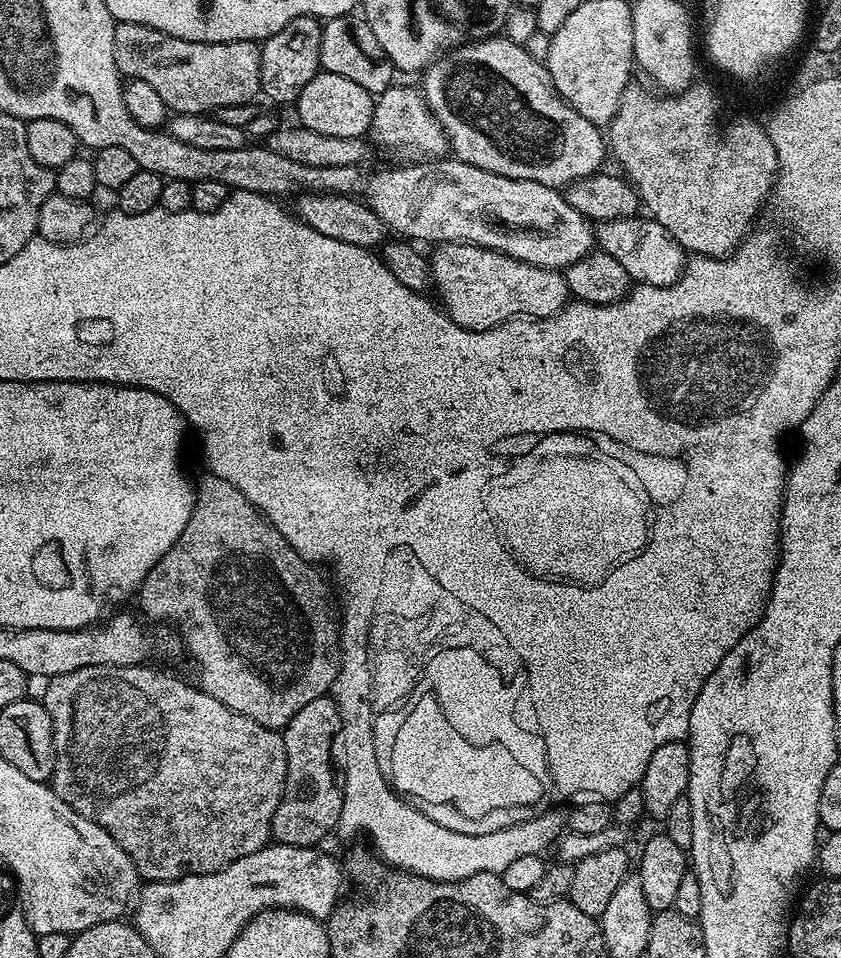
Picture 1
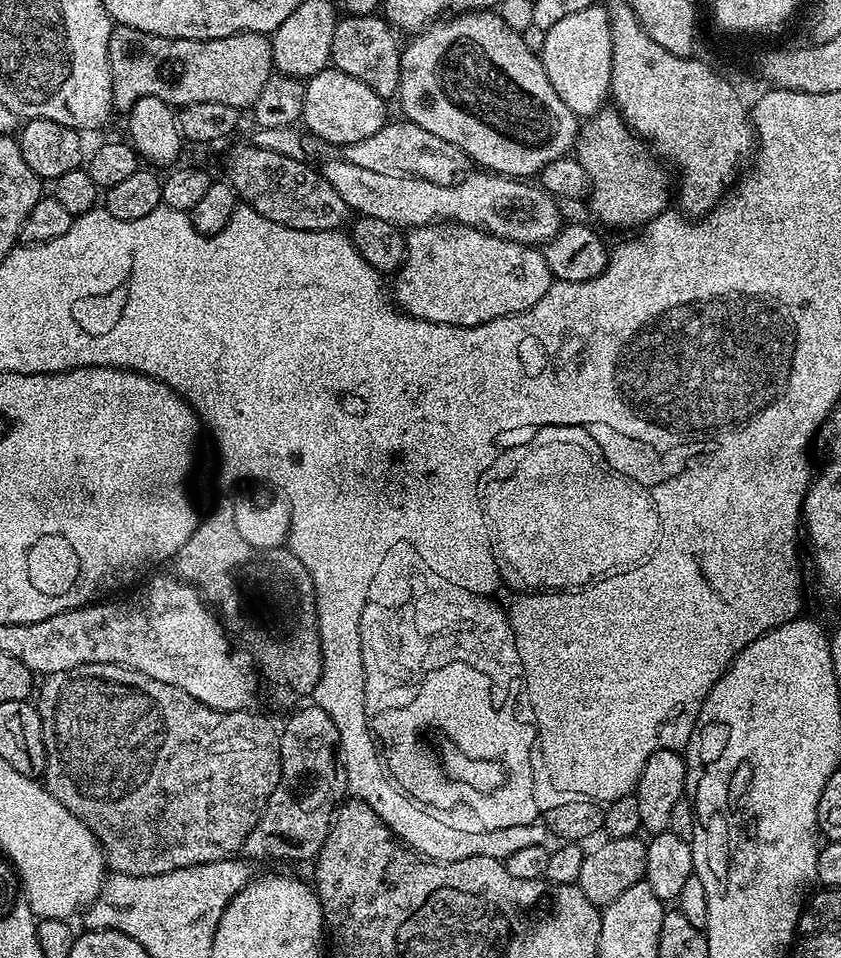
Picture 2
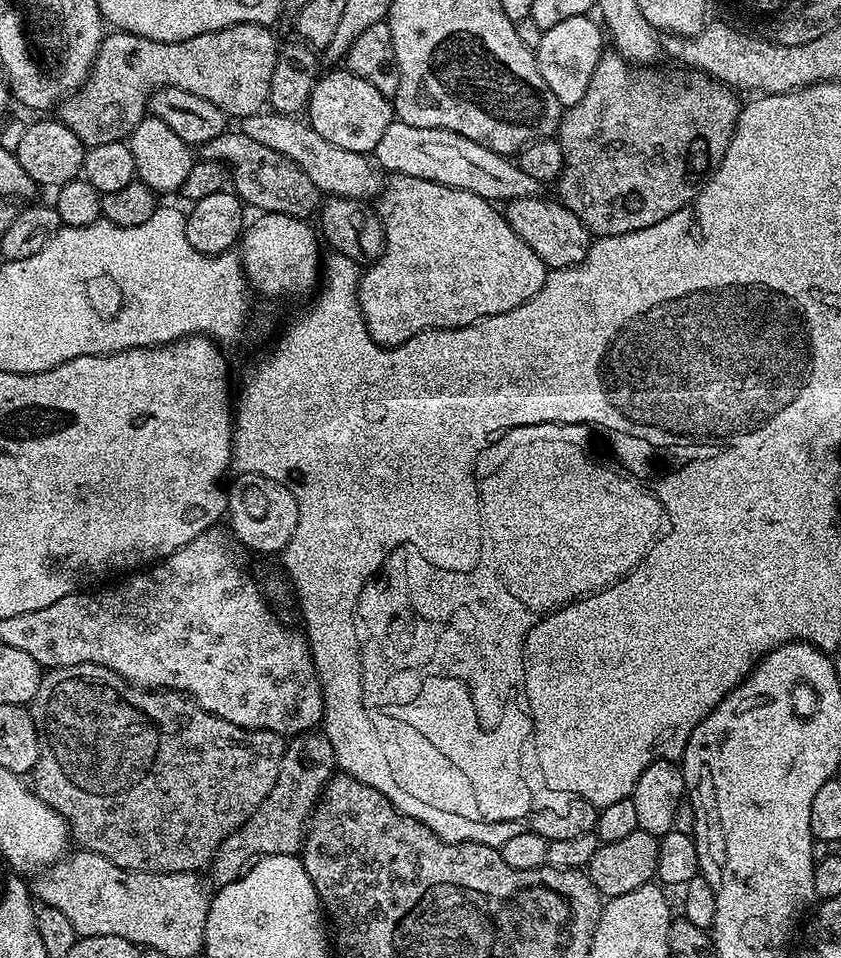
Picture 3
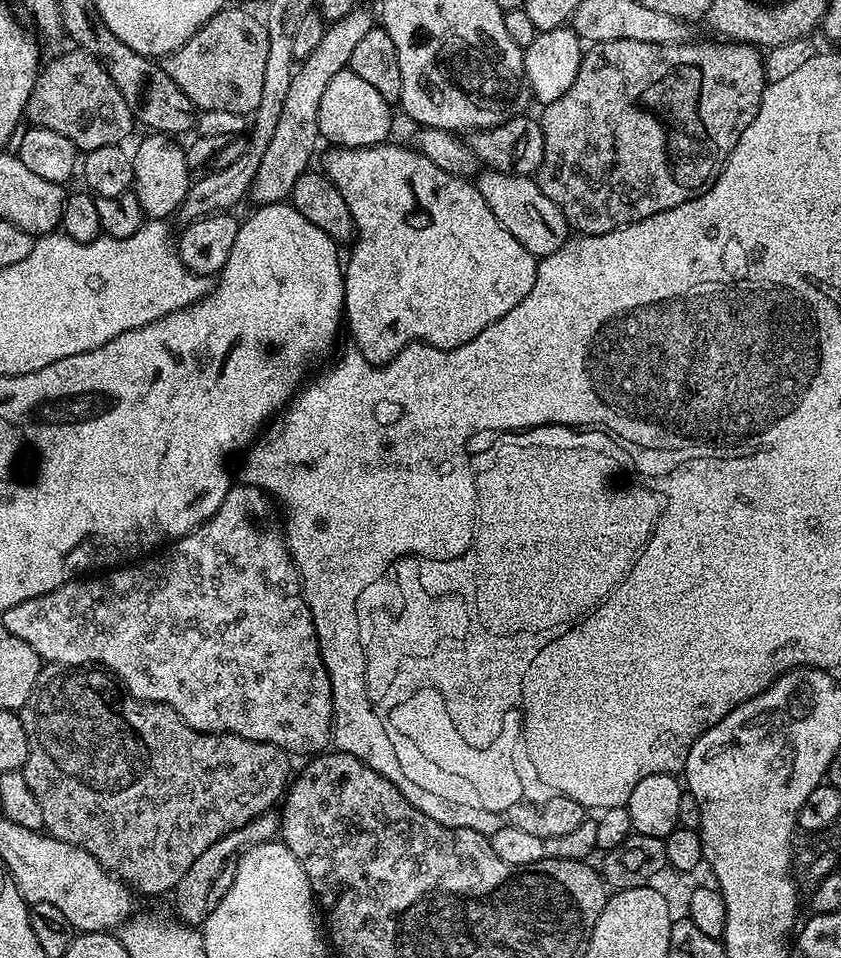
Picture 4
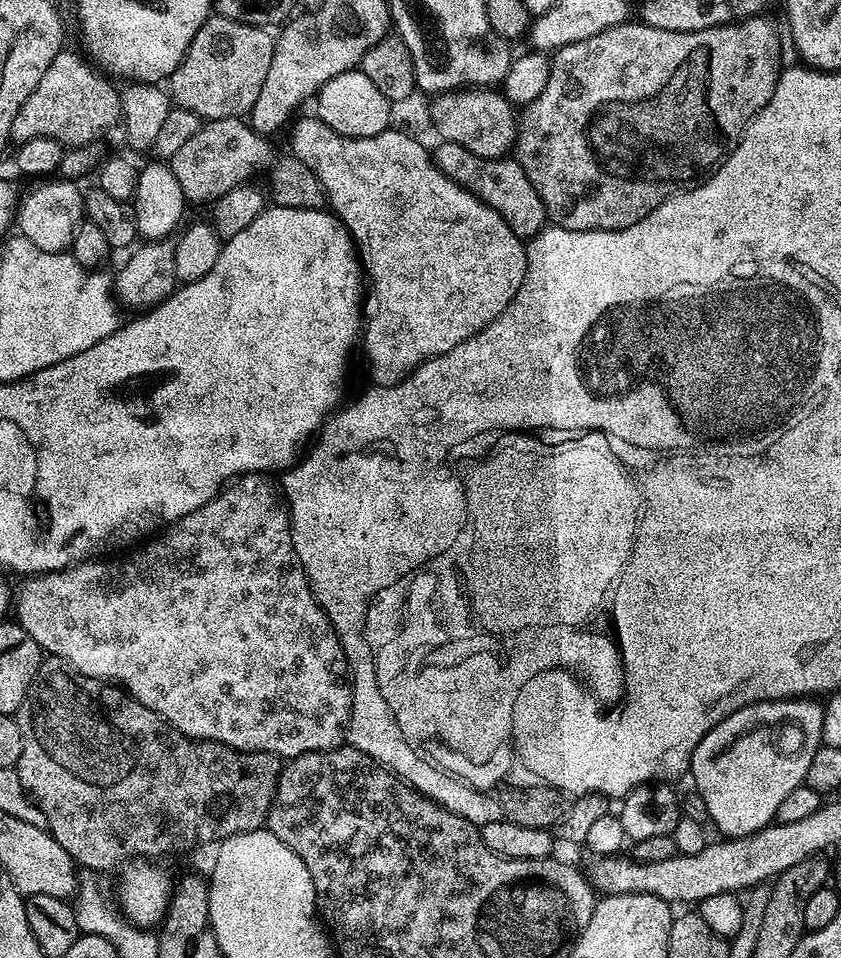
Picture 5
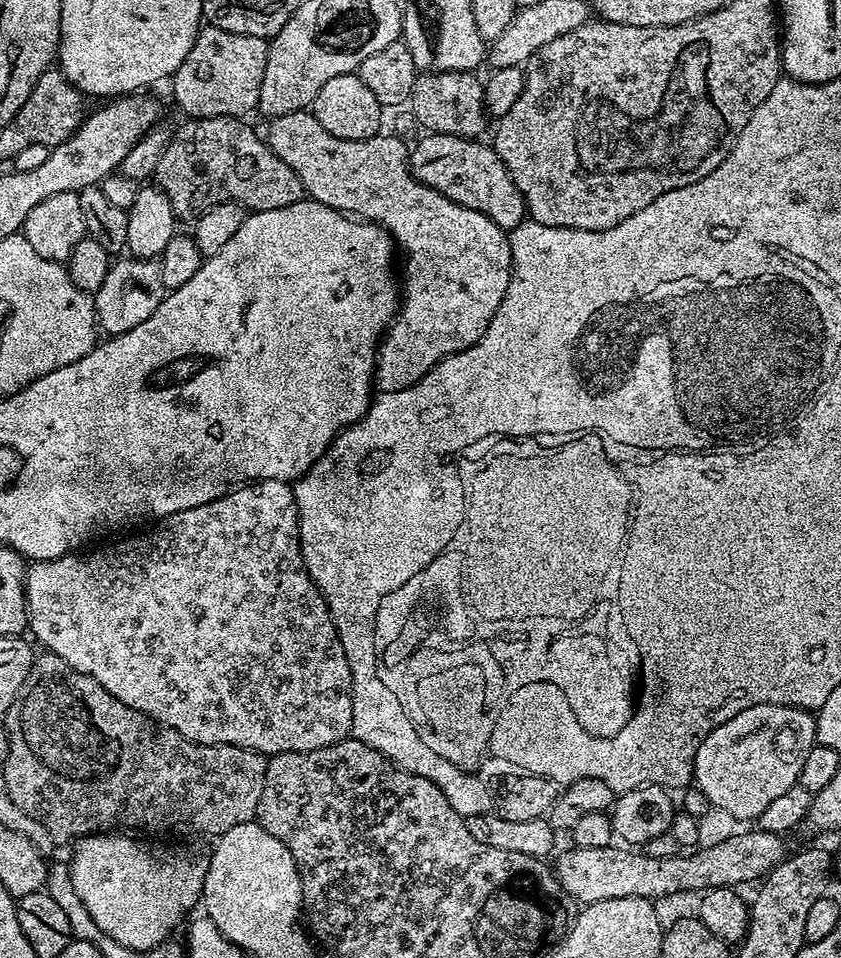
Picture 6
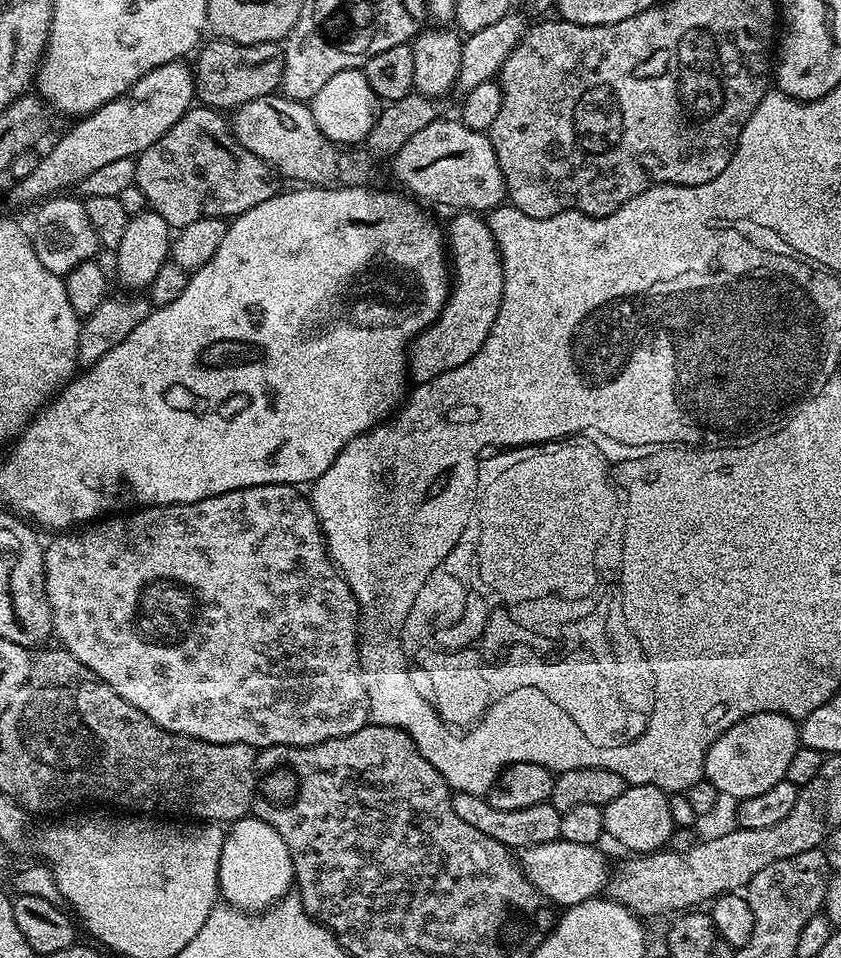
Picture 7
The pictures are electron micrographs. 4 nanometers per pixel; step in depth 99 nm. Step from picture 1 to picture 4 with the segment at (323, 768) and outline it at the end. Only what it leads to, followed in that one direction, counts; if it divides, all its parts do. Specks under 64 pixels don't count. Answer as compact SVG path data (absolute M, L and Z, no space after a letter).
M269 810L263 812L258 818L254 818L246 826L226 834L226 838L218 838L218 842L214 842L214 846L210 846L210 850L202 850L202 854L198 854L194 866L190 866L190 870L186 870L186 874L182 874L182 878L176 883L174 897L176 896L176 912L181 916L179 919L188 926L203 925L205 918L211 914L214 906L218 906L218 902L226 894L226 890L230 890L230 886L234 882L236 864L240 860L240 853L248 851L255 844L275 841L279 831L279 815L275 811Z

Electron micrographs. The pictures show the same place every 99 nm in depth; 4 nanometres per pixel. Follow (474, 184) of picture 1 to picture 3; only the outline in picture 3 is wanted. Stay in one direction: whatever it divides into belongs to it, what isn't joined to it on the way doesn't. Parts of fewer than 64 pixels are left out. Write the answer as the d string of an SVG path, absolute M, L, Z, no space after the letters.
M261 110L252 116L239 117L238 131L292 160L301 168L302 173L310 178L318 192L327 197L345 196L351 200L367 201L368 196L375 197L381 187L382 180L376 177L377 169L365 153L342 150L342 146L326 142L326 138L322 138L318 130L314 130L311 124L296 116L284 116L280 112Z

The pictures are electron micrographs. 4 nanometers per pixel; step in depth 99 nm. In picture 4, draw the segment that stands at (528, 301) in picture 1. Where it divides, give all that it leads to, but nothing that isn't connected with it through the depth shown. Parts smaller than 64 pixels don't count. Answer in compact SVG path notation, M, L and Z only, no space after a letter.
M392 143L375 144L369 148L332 146L327 149L329 152L325 154L324 165L322 165L324 175L335 182L338 186L338 194L342 194L342 198L346 198L346 206L350 206L350 214L356 223L356 237L351 245L351 248L353 247L352 257L349 260L347 257L346 263L343 265L346 328L347 331L348 328L352 331L351 343L354 347L370 363L377 366L393 360L406 345L413 342L432 344L435 348L457 348L470 342L470 338L478 338L478 334L482 334L482 330L486 330L486 326L490 326L494 322L498 322L498 318L510 314L510 310L514 310L514 306L518 306L518 302L522 302L522 298L526 298L526 294L530 294L530 290L534 286L538 263L537 257L532 256L530 250L526 250L526 246L522 246L522 242L518 242L518 238L514 238L514 234L510 234L510 230L506 230L506 226L502 226L502 222L498 222L498 218L494 218L494 210L490 210L490 206L486 206L486 198L482 198L479 187L473 181L471 184L471 179L447 172L441 166L436 166L430 158L417 151L415 147L403 148L400 144Z

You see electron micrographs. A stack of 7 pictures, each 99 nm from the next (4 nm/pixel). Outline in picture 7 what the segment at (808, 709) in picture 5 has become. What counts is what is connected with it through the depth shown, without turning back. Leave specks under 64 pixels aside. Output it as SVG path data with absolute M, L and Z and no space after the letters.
M763 712L742 718L742 722L730 726L730 730L726 730L726 734L719 736L714 746L708 748L704 779L709 780L720 791L721 797L728 799L729 796L733 802L766 794L770 786L784 779L790 758L794 758L801 746L800 729L797 721L790 716Z

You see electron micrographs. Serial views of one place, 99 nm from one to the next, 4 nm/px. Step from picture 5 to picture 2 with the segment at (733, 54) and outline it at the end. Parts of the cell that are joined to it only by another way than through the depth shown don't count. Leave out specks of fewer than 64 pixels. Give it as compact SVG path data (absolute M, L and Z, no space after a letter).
M605 106L579 125L574 155L588 179L589 213L595 219L597 216L606 227L639 229L655 216L669 211L668 199L674 196L674 180L669 169L629 128L615 107Z

